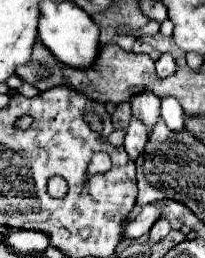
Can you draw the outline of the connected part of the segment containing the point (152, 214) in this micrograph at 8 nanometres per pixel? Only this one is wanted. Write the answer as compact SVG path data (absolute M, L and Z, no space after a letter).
M136 205L130 215L126 217L126 223L124 223L124 237L130 237L130 239L138 239L142 235L146 235L154 221L162 217L162 211L156 207L156 205Z

